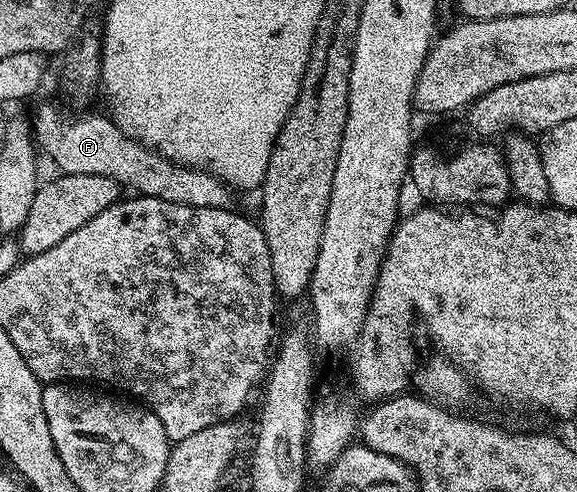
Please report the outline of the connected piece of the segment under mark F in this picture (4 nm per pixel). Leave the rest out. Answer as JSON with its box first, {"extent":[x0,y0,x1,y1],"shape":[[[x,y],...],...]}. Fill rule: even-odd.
{"extent":[32,104,231,208],"shape":[[[42,104],[38,113],[32,116],[32,140],[37,151],[43,157],[46,156],[58,167],[62,174],[104,174],[104,178],[112,178],[123,189],[140,196],[151,196],[168,202],[176,202],[184,206],[196,206],[197,208],[224,208],[231,202],[231,189],[223,184],[218,177],[200,168],[185,168],[183,164],[174,164],[166,160],[153,148],[146,148],[137,144],[132,138],[128,138],[122,129],[115,126],[113,119],[106,116],[82,116],[86,114],[70,114],[61,112],[54,104]]]}

